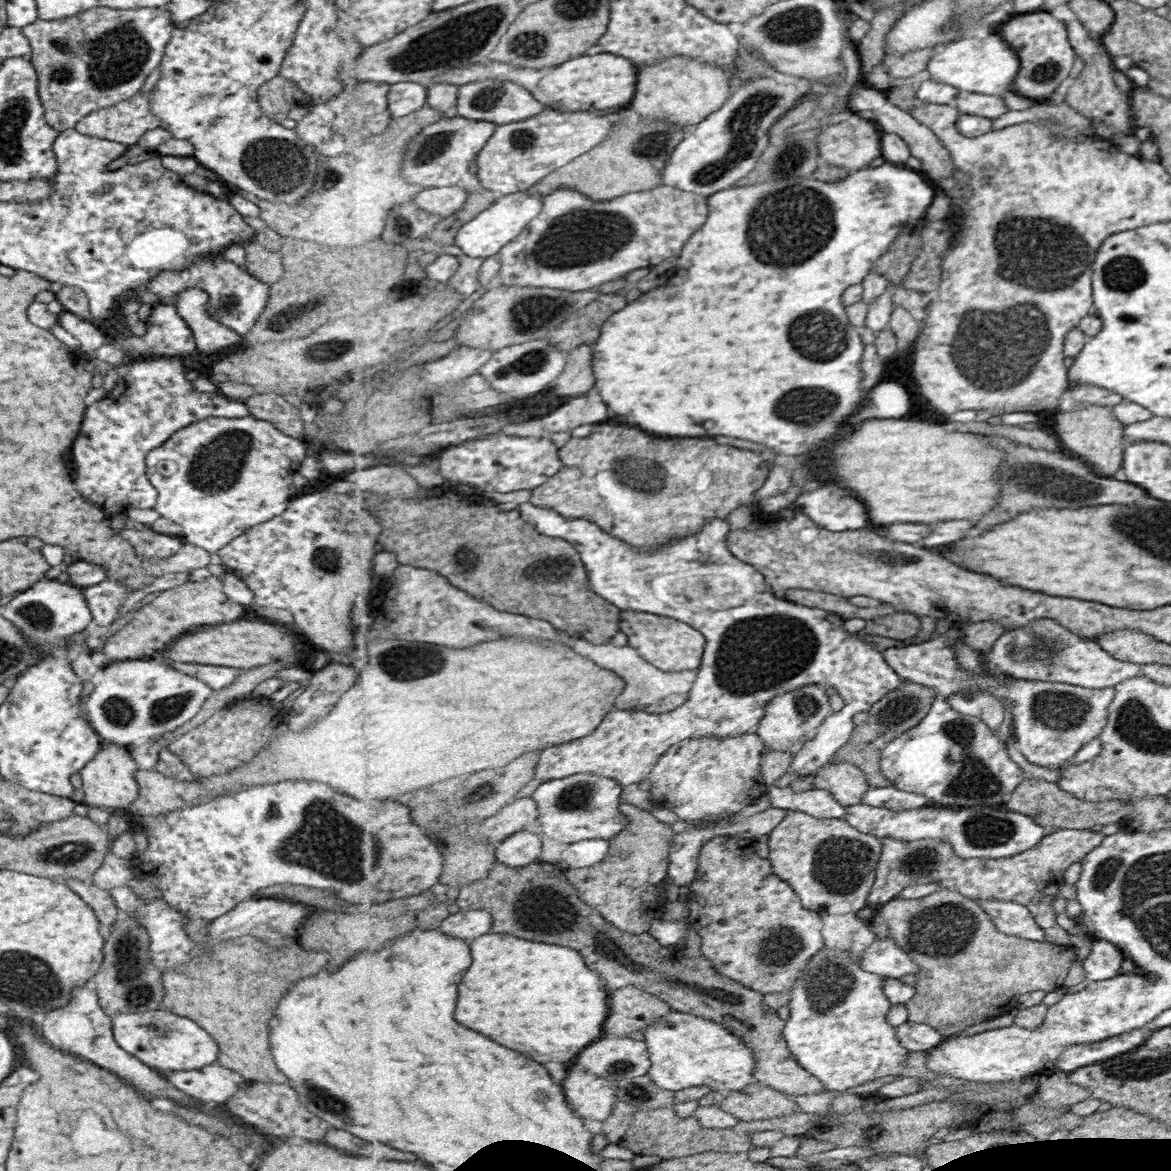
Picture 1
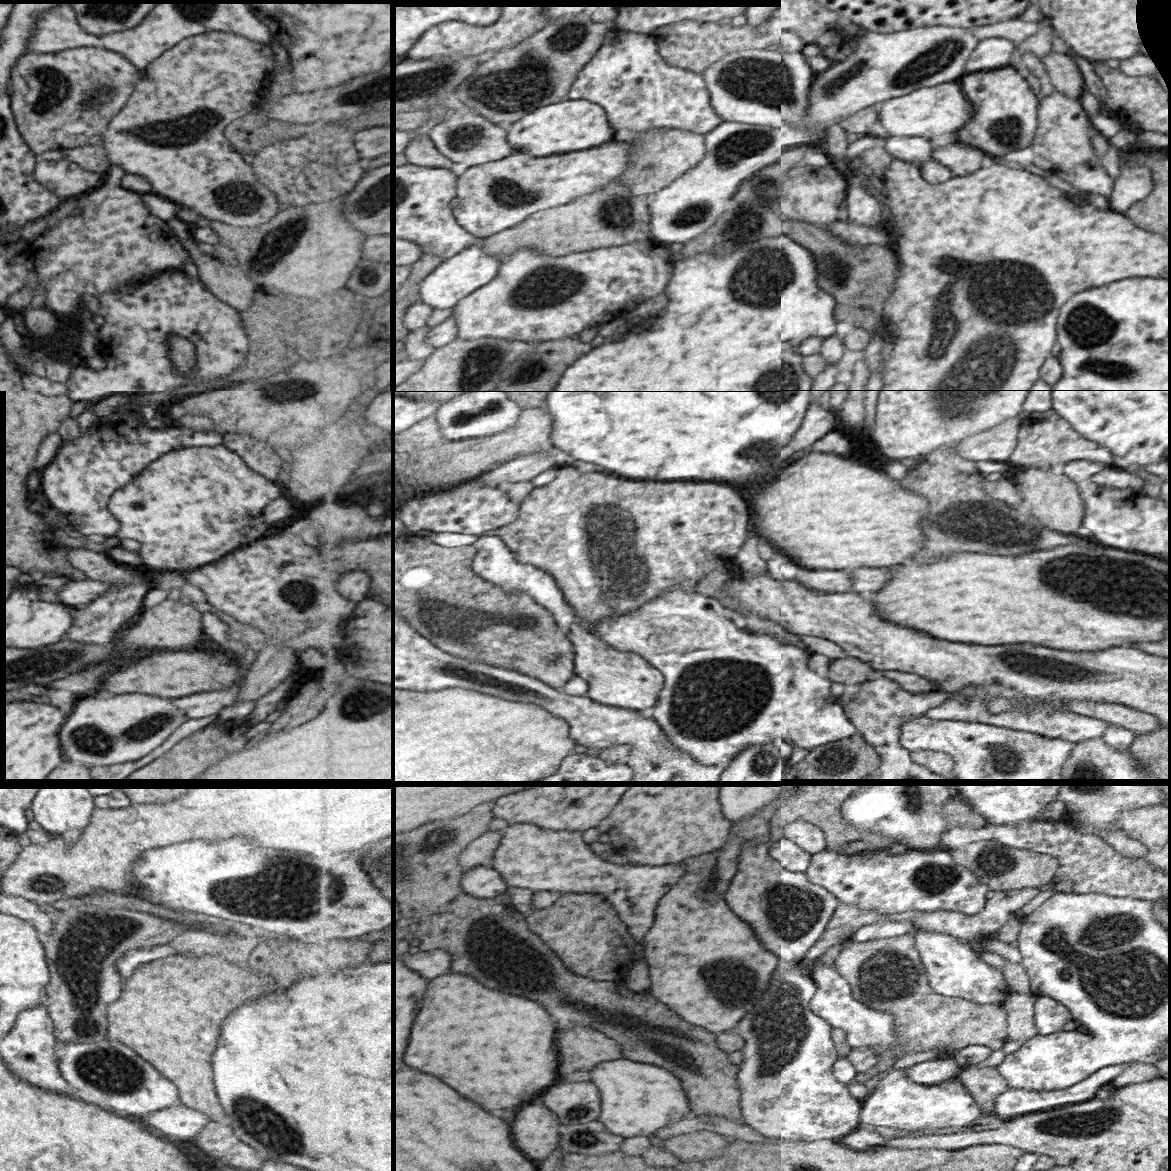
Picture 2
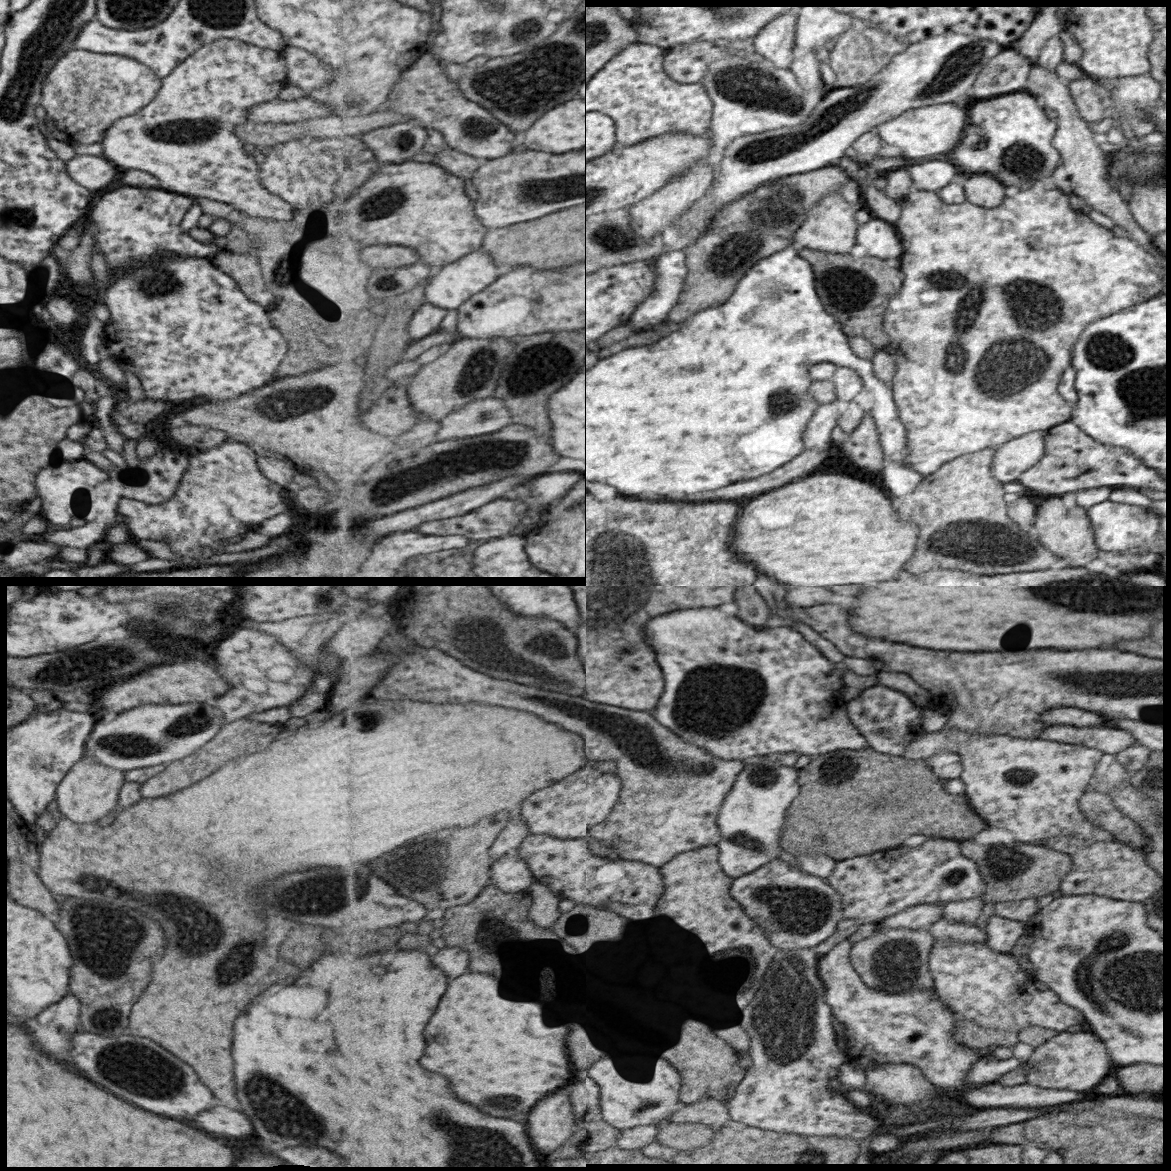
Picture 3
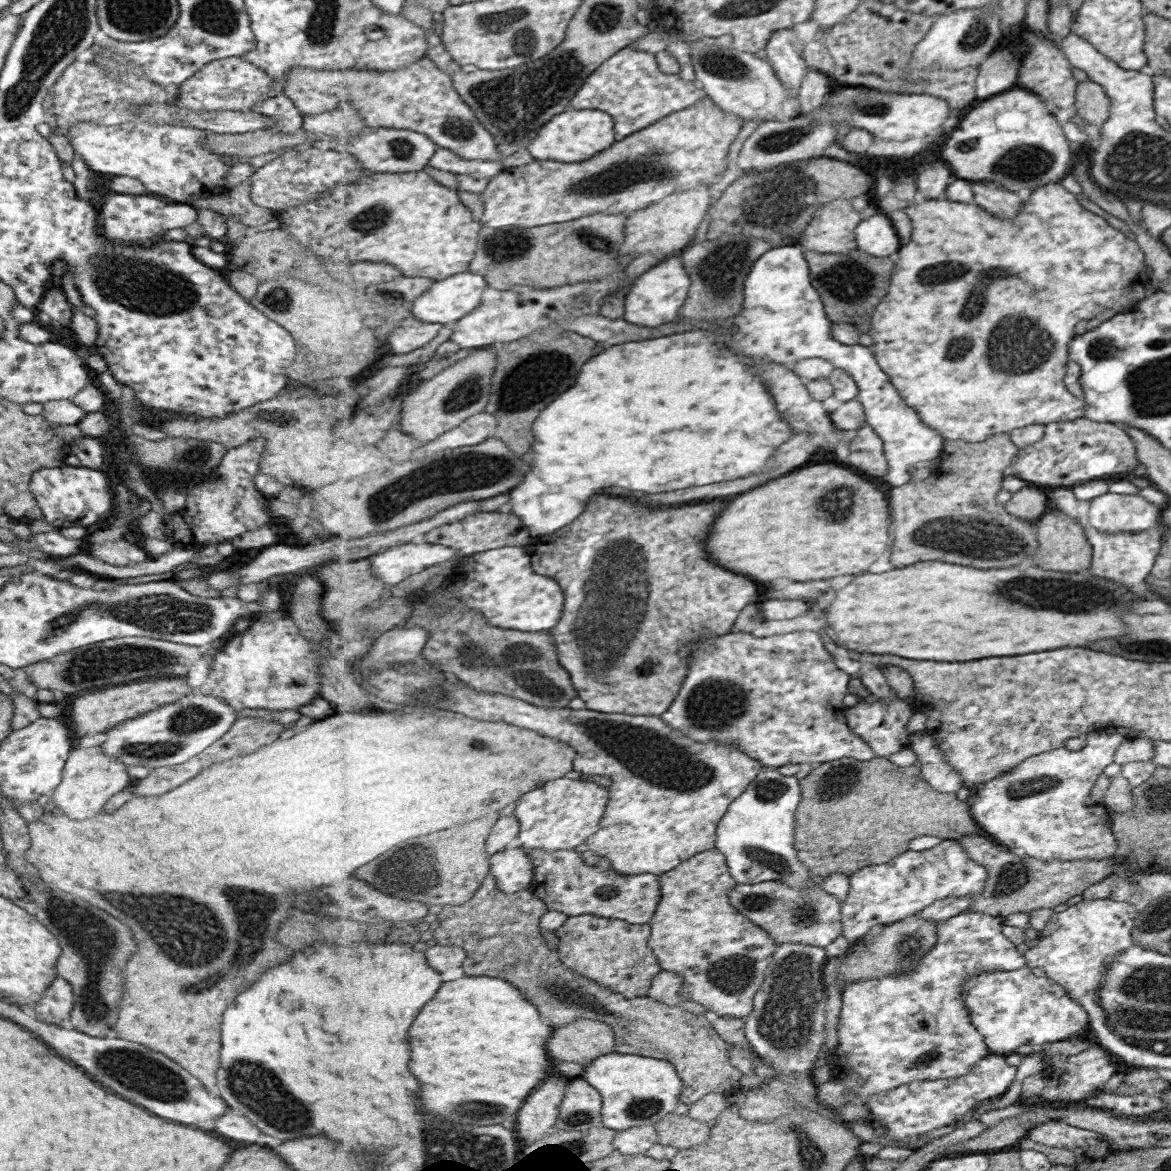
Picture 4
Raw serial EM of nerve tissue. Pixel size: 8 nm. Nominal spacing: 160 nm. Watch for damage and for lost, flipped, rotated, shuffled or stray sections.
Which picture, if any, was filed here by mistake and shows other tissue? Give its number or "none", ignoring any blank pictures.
none

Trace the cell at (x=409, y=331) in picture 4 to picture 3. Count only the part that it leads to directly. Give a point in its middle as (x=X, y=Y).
(x=428, y=320)

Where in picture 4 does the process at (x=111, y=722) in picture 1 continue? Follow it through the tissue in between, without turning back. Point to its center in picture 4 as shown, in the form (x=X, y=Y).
(x=163, y=738)

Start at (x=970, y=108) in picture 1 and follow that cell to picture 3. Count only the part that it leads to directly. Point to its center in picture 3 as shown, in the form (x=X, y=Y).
(x=985, y=189)

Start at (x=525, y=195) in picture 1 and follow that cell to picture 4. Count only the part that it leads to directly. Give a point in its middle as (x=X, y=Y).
(x=449, y=300)

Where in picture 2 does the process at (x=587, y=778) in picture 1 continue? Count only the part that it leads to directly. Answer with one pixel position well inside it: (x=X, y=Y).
(x=531, y=858)

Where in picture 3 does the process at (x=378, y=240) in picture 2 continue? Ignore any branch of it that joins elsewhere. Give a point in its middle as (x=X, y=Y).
(x=380, y=257)

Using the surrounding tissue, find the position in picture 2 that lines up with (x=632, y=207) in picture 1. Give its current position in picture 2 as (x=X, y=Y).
(x=607, y=255)

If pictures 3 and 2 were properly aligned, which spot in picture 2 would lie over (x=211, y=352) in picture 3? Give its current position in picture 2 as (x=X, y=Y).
(x=190, y=353)

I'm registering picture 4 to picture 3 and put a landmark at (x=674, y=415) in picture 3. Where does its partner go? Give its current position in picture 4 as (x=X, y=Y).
(x=679, y=409)

